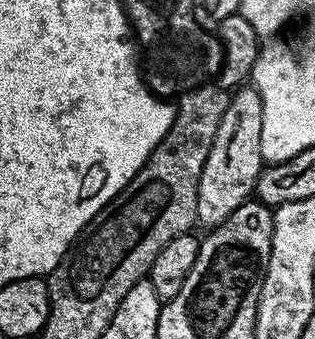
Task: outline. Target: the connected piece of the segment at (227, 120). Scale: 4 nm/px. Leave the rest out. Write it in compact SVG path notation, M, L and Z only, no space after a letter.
M242 85L232 92L227 113L223 113L223 121L219 121L219 133L215 133L215 141L211 145L211 153L203 165L203 173L199 181L199 197L197 198L197 223L205 229L218 227L239 205L243 205L254 194L257 179L263 170L261 158L261 134L263 133L263 101L256 87Z

